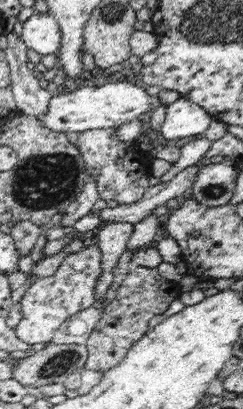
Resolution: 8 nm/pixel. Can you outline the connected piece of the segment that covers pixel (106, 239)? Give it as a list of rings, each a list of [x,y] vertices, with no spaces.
[[[106,223],[99,227],[93,235],[93,242],[100,250],[100,275],[94,287],[94,303],[102,301],[106,291],[119,276],[112,272],[118,259],[127,248],[127,243],[133,233],[132,224]]]

